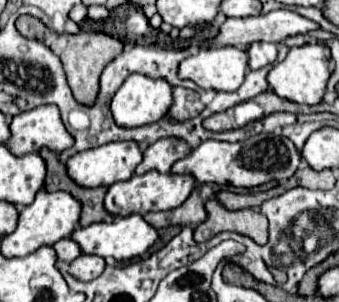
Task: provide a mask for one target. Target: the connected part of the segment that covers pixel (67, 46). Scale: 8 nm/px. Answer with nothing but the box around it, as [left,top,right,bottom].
[16,16,124,104]

